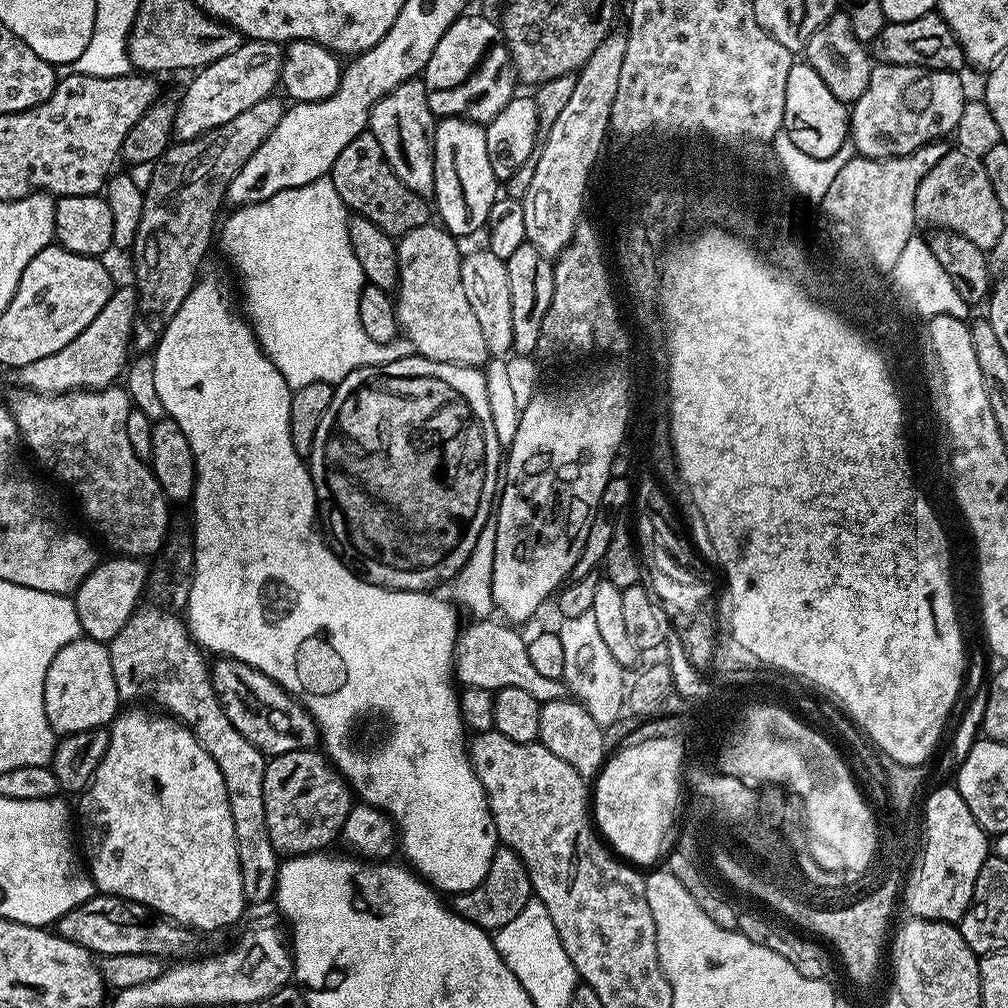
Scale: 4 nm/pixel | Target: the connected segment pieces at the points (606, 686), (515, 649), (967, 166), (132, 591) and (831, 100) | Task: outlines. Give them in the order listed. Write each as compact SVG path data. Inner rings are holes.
M592 611L578 614L578 618L561 619L559 623L558 635L562 638L562 655L566 658L563 683L567 691L584 705L594 722L609 726L608 724L619 718L620 708L622 712L626 704L625 669L620 667L614 654L610 654L606 642L602 642L602 634L598 630L598 622L594 622Z
M491 618L477 620L470 624L469 628L467 625L456 638L454 676L461 685L470 688L484 688L493 694L499 688L514 686L518 690L526 690L526 694L530 694L535 700L541 702L565 699L565 685L554 678L545 678L530 663L528 640L525 637L520 637L516 633L519 631L511 623Z
M950 150L942 162L918 182L918 194L914 194L916 219L921 225L929 224L929 229L957 232L959 236L970 238L974 246L985 250L995 249L1000 235L1006 230L1004 216L1006 209L998 202L990 177L986 175L983 159L959 150Z
M123 554L113 555L113 560L101 559L96 569L77 586L74 599L80 631L87 639L107 642L114 639L118 630L126 626L141 603L140 595L149 587L150 575L143 559Z
M806 62L793 63L790 78L786 78L786 110L782 131L802 150L814 158L830 158L850 140L850 108L834 94L830 94L826 82Z

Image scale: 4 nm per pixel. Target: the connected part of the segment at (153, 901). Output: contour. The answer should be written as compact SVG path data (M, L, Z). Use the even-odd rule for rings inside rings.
M132 706L129 708L132 708L129 712L127 712L127 710L121 711L116 719L112 721L108 734L108 749L106 750L106 754L102 758L98 770L92 775L92 781L88 783L88 787L84 789L82 795L79 797L79 800L81 800L80 812L78 808L78 828L79 831L80 828L84 831L84 844L82 840L82 848L86 853L86 867L92 877L92 881L96 883L97 889L105 896L120 896L123 900L133 900L139 904L145 904L145 906L152 909L153 912L169 920L173 920L176 924L181 924L184 928L191 928L197 933L216 932L219 928L228 928L243 914L244 908L246 909L246 901L244 898L244 891L242 890L242 874L240 873L240 863L238 862L238 846L236 845L236 839L234 838L234 818L232 817L232 811L230 810L230 802L228 801L228 795L226 794L226 782L222 778L222 770L218 770L218 762L214 762L214 758L210 758L210 754L204 749L202 742L198 742L198 738L193 732L191 732L184 724L180 723L179 720L167 714L161 714L156 710L147 712L147 710L144 709L147 707L144 706Z

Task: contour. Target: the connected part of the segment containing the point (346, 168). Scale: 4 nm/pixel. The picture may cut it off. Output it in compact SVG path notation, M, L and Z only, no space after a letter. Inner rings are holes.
M371 130L358 134L358 138L354 138L354 142L350 142L350 146L342 150L342 154L338 154L330 178L334 182L334 190L338 190L349 213L370 218L374 226L386 230L386 234L393 238L405 236L410 230L429 223L429 201L414 194L414 190L410 190L404 185L402 178L394 174L391 166L384 161L382 146Z

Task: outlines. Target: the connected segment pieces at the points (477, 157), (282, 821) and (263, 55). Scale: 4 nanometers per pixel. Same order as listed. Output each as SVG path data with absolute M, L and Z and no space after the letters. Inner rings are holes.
M446 116L437 123L436 131L432 133L432 153L434 154L434 212L435 215L436 212L440 215L440 217L438 217L439 223L448 229L448 233L450 233L451 236L455 236L457 238L472 236L479 230L479 228L481 231L481 229L487 225L490 210L498 198L498 192L496 192L498 181L496 179L496 175L494 174L494 169L490 166L490 154L486 154L486 134L484 133L484 129L485 125L476 124L472 120L463 120L461 116Z
M310 748L271 757L264 766L262 794L266 802L266 830L270 834L270 842L276 853L284 858L308 856L311 852L327 849L331 845L328 843L343 833L344 823L354 803L354 793L347 780L336 771L323 751Z
M245 39L238 50L208 64L188 84L184 97L176 104L172 135L177 141L193 140L233 118L242 110L250 110L254 102L262 102L277 91L284 54L281 45L269 40Z

